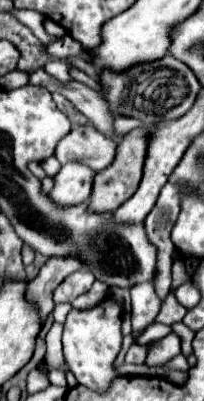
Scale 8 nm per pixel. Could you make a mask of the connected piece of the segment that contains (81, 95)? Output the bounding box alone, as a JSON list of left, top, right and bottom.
[30,70,116,136]

